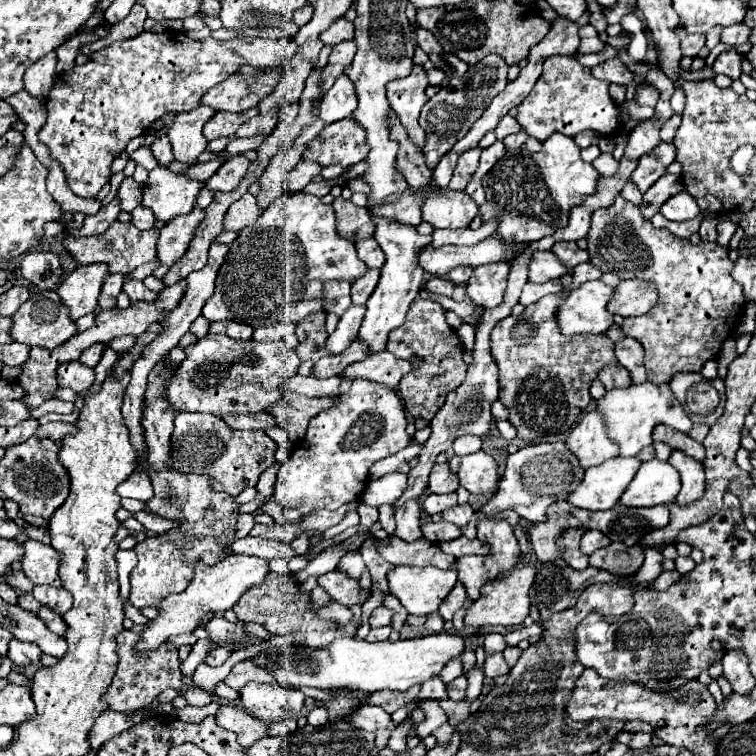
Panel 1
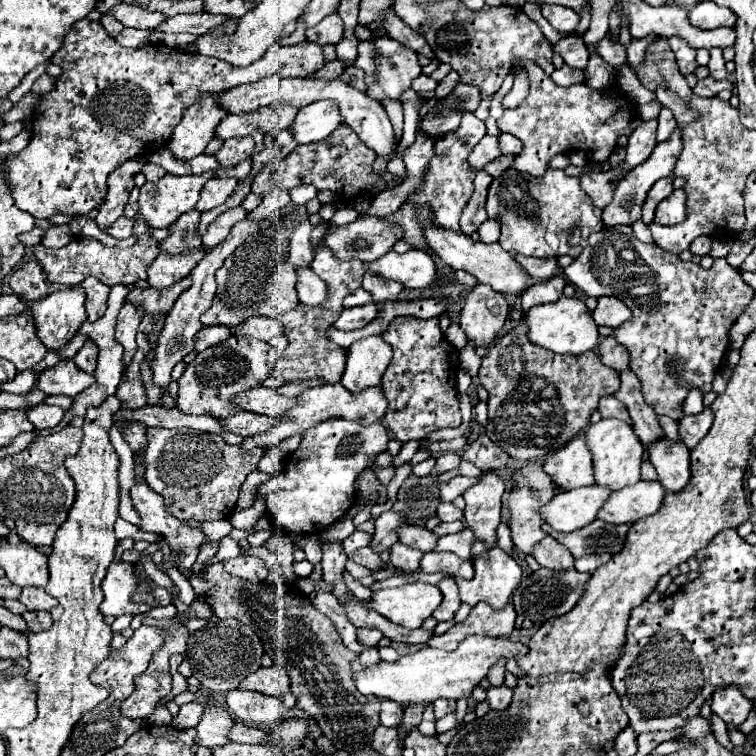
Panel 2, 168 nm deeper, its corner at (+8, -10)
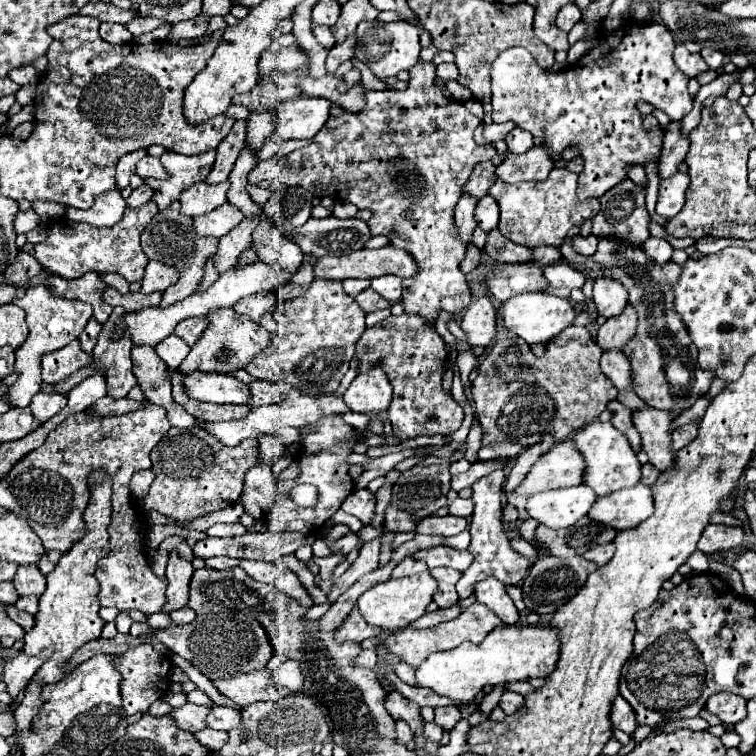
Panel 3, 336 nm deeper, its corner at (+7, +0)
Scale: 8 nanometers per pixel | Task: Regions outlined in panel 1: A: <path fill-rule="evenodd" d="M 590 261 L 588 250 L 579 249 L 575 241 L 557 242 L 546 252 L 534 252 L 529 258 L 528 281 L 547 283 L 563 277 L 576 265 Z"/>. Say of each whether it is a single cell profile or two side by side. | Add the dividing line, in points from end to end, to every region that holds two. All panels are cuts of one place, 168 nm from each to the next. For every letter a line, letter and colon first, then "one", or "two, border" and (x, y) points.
A: two, border (551, 249), (559, 260), (569, 270)

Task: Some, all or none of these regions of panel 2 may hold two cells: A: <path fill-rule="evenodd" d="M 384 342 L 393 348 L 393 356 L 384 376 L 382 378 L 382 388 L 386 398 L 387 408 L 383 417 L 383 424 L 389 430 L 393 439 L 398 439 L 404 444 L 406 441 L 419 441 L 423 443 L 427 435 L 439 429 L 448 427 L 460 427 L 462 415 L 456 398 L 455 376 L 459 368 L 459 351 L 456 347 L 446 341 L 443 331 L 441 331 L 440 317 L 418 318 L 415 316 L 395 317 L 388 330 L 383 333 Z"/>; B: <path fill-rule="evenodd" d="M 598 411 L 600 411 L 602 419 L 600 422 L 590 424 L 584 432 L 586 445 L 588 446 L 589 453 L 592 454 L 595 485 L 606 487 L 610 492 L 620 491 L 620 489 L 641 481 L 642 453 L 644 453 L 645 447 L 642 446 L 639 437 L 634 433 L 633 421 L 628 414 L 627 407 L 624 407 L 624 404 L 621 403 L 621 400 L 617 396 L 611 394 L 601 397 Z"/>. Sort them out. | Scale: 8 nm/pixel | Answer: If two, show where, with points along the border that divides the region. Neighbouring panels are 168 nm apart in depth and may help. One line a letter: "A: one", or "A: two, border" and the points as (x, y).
A: one
B: two, border (602, 418), (619, 418), (632, 426)

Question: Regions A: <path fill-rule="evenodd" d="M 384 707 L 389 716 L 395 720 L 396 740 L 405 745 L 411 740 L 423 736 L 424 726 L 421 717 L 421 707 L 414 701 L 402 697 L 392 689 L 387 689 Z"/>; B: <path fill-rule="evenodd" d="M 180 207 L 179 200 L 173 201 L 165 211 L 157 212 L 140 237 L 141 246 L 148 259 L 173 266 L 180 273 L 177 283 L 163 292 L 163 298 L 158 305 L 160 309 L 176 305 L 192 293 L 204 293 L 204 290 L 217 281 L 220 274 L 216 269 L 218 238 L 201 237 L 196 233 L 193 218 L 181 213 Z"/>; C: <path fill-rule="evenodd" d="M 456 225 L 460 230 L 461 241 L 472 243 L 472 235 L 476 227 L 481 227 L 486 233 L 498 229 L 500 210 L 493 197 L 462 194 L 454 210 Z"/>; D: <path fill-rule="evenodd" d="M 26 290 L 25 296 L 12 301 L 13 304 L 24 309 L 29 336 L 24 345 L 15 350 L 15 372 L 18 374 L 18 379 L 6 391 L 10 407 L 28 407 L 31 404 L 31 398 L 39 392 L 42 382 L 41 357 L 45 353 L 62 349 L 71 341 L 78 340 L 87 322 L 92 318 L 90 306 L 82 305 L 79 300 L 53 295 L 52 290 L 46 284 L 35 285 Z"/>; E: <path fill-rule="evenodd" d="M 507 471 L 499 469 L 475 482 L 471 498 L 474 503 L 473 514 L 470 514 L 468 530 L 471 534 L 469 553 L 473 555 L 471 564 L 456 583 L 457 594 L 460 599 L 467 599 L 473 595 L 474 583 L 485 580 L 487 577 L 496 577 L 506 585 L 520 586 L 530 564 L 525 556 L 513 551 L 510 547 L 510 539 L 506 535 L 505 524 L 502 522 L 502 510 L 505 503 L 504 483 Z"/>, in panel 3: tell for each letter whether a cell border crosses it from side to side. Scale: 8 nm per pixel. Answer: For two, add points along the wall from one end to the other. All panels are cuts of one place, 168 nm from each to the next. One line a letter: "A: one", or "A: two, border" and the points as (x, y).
A: two, border (396, 722), (399, 719), (403, 720), (416, 737)
B: two, border (215, 254), (213, 253), (205, 261), (203, 274), (197, 283), (196, 291)
C: two, border (479, 198), (473, 211), (474, 220), (478, 226)
D: one
E: one

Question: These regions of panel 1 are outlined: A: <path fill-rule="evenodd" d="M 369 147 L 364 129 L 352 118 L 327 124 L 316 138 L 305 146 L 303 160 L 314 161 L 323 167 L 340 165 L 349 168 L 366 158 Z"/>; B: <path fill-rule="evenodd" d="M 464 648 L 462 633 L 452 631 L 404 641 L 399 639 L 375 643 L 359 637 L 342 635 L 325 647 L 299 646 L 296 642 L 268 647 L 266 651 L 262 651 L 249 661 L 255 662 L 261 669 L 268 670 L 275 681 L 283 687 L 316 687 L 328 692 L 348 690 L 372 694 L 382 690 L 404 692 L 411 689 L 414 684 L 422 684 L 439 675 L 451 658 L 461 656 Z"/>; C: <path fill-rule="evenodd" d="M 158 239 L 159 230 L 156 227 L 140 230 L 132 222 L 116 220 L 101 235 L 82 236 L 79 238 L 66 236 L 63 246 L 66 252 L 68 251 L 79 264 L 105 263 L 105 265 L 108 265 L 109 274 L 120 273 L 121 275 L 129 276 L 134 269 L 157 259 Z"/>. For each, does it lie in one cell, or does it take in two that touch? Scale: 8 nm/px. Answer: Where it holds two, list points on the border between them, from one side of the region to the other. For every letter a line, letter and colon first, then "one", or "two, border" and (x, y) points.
A: one
B: one
C: one

